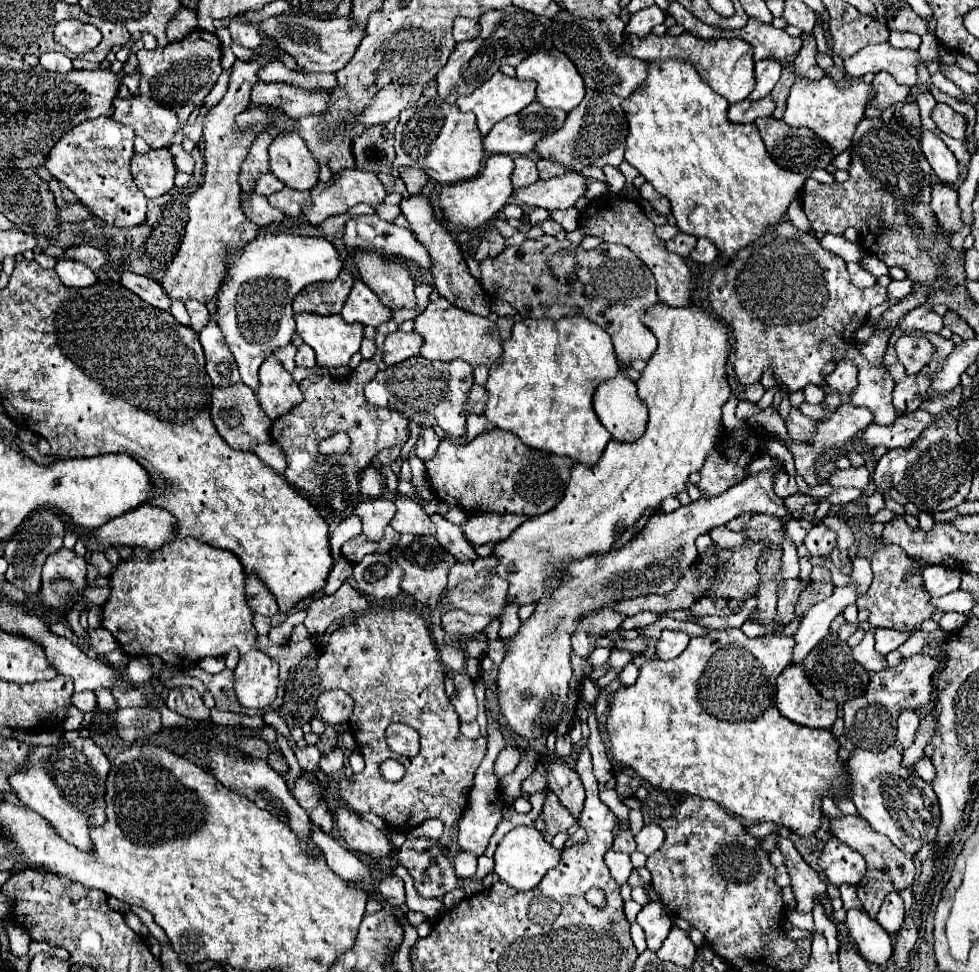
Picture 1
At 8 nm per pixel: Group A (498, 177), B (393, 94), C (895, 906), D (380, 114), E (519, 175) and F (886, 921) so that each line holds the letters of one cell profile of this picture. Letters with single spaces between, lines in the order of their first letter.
A
B D
C F
E

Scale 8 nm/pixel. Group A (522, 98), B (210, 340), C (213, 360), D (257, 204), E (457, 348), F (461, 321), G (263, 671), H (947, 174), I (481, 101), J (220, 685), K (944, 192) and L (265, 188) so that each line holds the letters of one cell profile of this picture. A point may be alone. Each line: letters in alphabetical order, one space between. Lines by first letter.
A I
B C
D
E F
G
H
J
K
L

